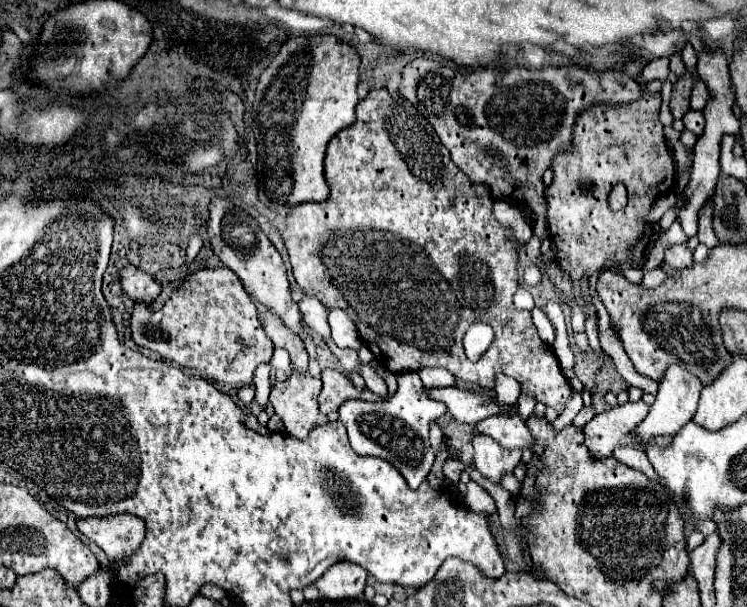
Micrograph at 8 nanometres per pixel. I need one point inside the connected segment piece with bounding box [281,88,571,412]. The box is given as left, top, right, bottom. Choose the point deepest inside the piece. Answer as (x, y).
(399, 208)

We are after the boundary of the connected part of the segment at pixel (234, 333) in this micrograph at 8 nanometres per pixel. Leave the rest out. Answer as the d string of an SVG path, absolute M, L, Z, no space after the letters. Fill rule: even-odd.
M229 268L193 272L189 280L173 290L161 310L151 310L151 304L135 302L129 328L139 348L157 352L183 368L205 374L211 382L229 384L231 388L251 384L255 368L273 356L273 342L261 328L257 306Z

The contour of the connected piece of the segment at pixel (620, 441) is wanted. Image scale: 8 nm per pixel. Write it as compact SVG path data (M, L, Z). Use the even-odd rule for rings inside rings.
M627 402L623 406L609 408L597 414L591 422L583 426L585 432L585 446L595 458L609 458L615 448L631 446L645 450L647 444L633 442L633 430L645 418L649 406L639 402Z

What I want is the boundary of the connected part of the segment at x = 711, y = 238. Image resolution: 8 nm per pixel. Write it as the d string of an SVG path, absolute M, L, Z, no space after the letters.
M709 200L701 212L699 212L699 230L697 230L697 238L701 244L705 244L707 248L713 248L719 244L715 230L713 230L713 202Z

